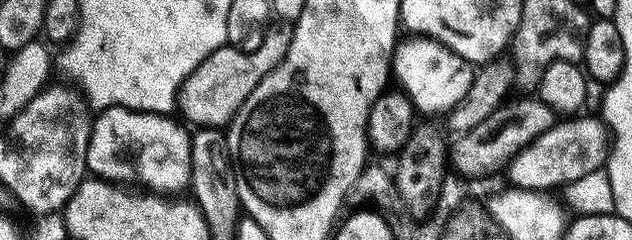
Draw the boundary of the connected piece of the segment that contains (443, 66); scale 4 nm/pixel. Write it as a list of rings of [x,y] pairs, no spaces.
[[[414,38],[412,42],[399,43],[393,52],[392,72],[417,111],[426,116],[436,116],[434,114],[438,112],[447,113],[465,100],[474,75],[469,62],[440,42],[426,38]]]

